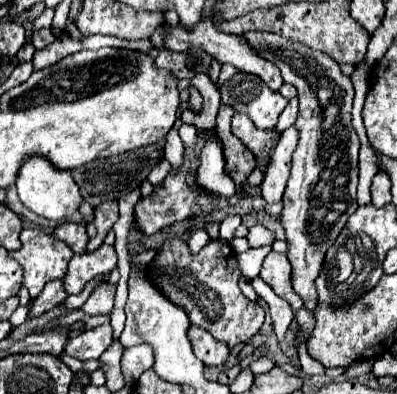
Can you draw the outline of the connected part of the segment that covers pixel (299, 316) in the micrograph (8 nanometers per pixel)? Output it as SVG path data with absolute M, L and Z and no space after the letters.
M301 308L300 310L298 310L295 316L300 327L306 330L309 336L311 336L315 327L315 317L313 312L309 312L306 309Z

